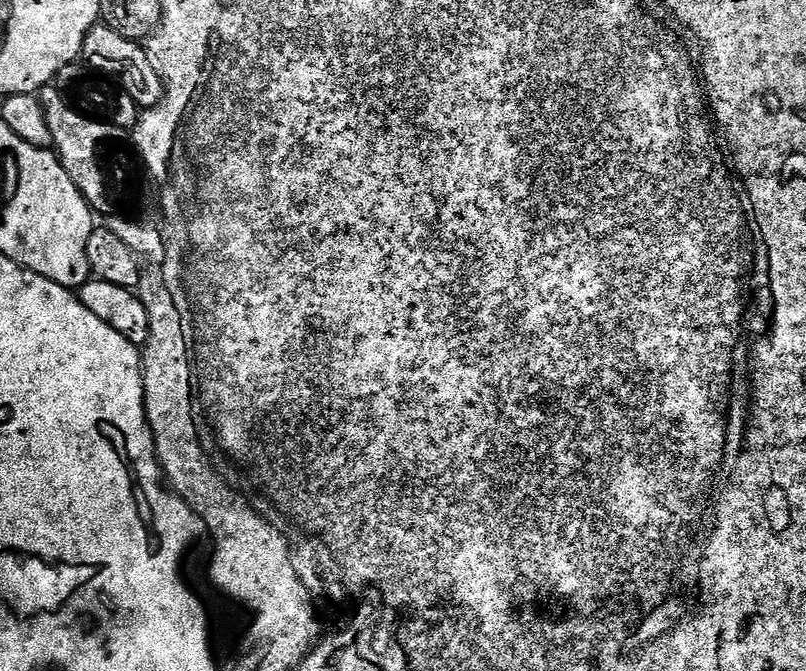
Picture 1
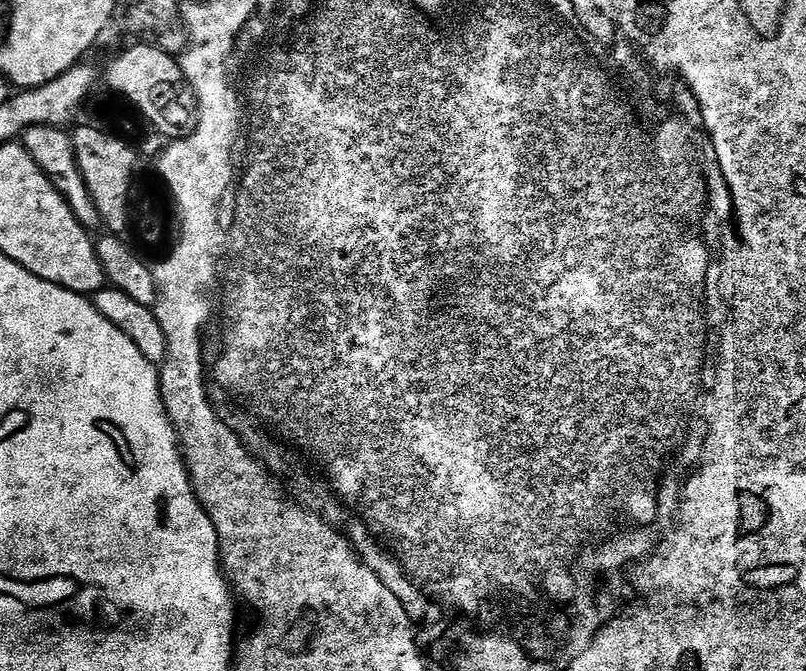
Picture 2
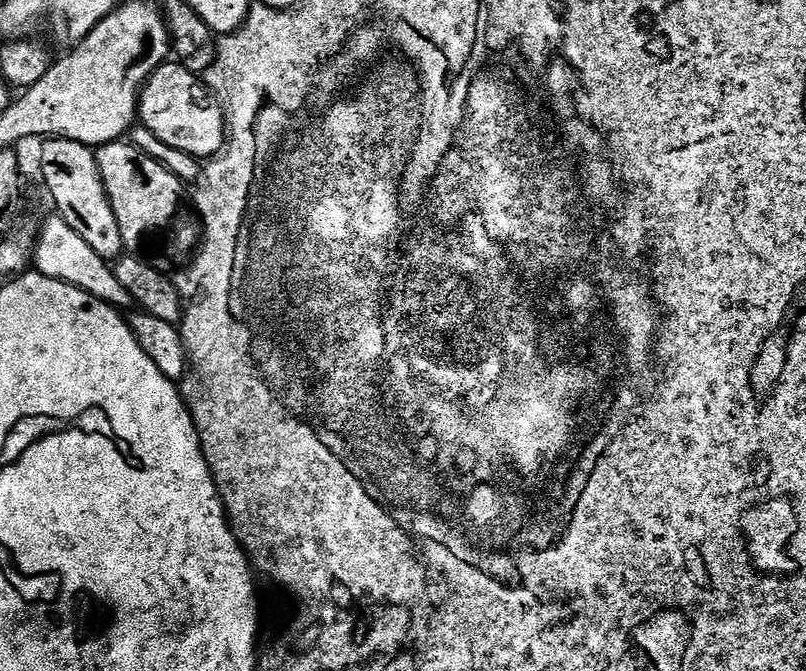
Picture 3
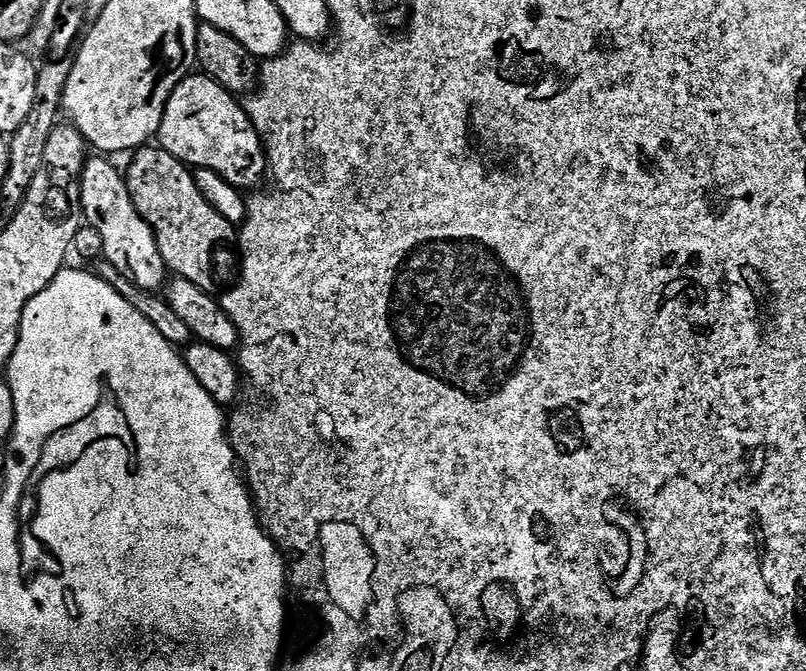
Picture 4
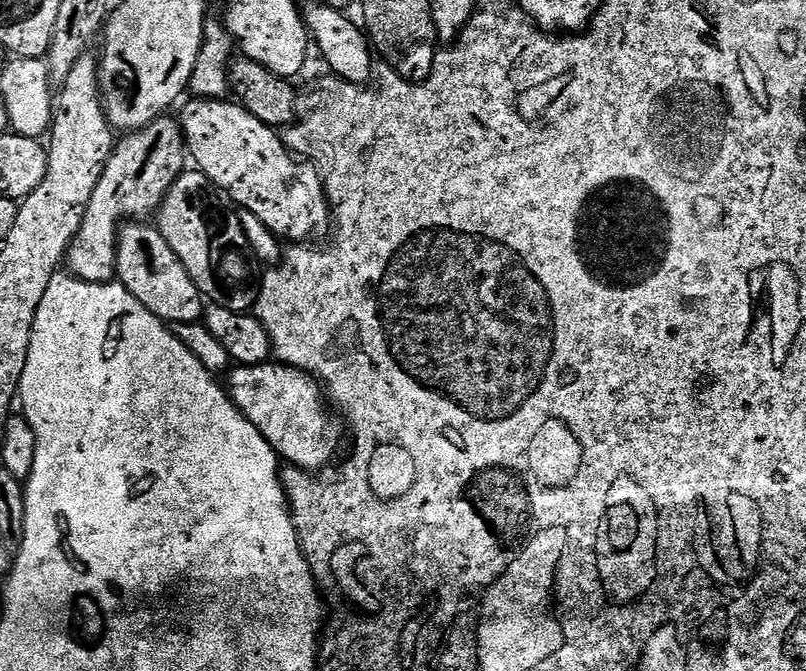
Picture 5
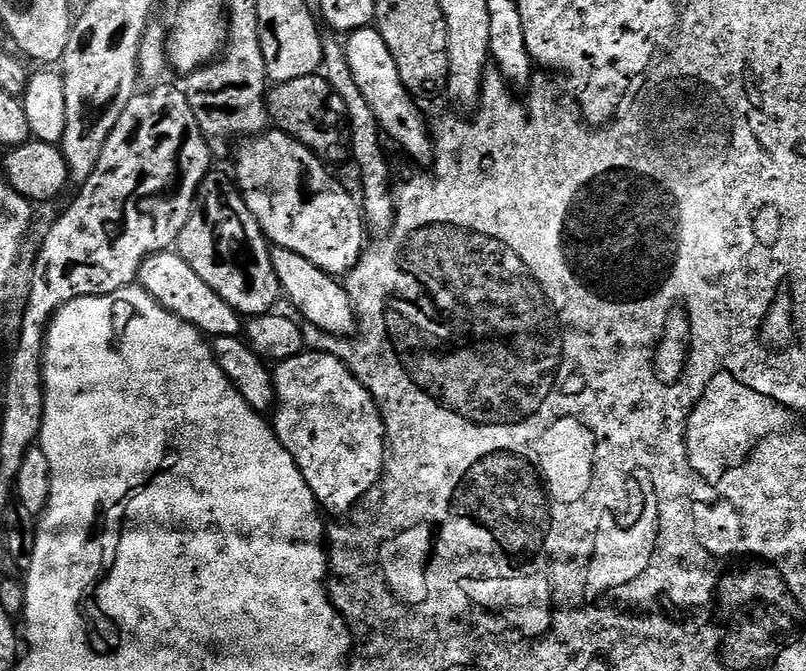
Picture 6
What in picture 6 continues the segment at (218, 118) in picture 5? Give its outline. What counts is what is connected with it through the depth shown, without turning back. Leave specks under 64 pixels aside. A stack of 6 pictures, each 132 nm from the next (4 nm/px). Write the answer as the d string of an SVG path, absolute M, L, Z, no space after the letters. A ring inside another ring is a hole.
M268 130L249 139L236 156L234 179L240 185L246 206L262 226L265 236L275 247L294 250L302 258L310 258L314 266L337 278L347 277L366 247L366 225L357 197L351 196L334 177L328 173L329 165L306 145L279 130Z

